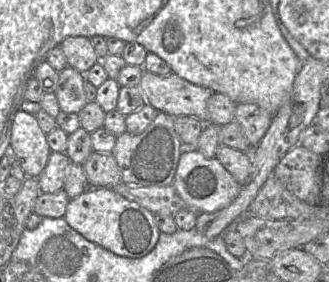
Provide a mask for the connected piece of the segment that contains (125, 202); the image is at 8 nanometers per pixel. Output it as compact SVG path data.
M90 188L70 199L64 219L87 240L129 258L146 256L154 249L161 234L152 212L121 196L112 188Z

